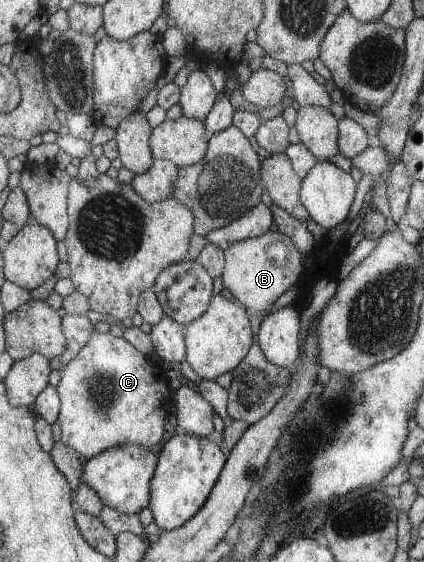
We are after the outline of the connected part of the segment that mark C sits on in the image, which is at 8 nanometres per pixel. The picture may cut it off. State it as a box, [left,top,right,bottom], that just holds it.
[57,330,172,460]

